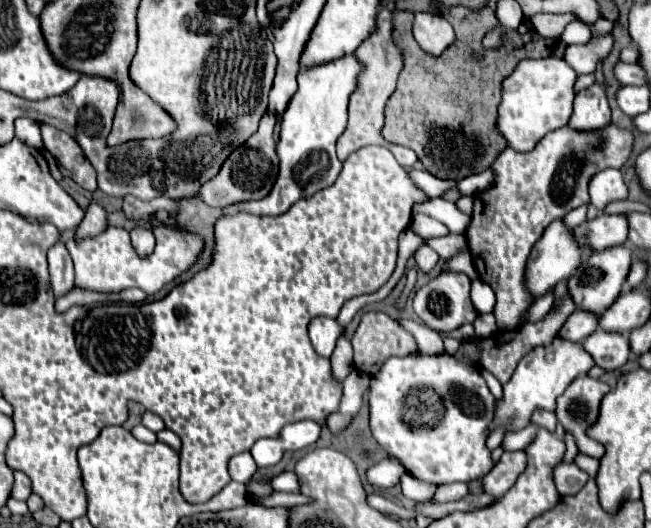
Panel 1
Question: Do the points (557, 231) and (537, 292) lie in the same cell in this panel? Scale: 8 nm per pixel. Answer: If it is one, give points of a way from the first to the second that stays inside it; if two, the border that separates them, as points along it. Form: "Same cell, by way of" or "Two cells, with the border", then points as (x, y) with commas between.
Same cell, by way of (548, 262)

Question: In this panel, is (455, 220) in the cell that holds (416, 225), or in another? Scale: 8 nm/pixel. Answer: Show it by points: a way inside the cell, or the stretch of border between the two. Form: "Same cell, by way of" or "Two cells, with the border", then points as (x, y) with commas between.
Two cells, with the border (413, 215), (425, 214), (431, 216), (445, 224), (450, 233)

